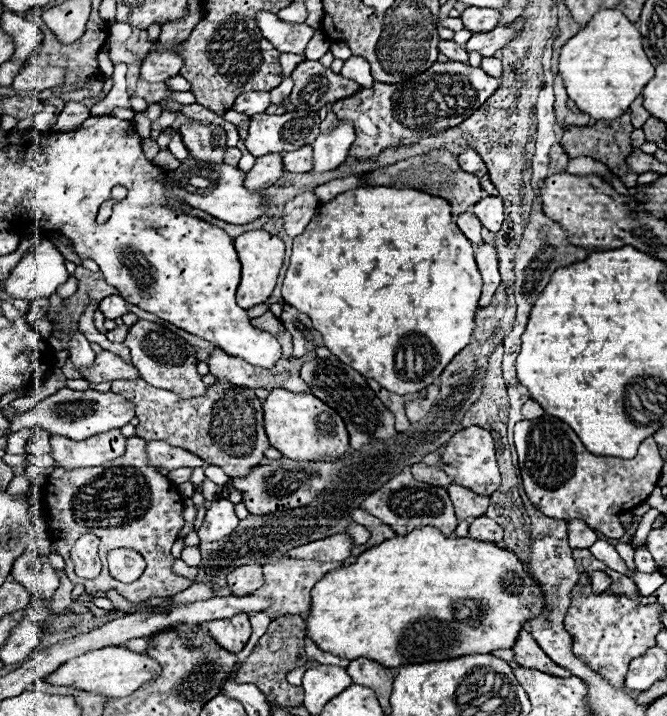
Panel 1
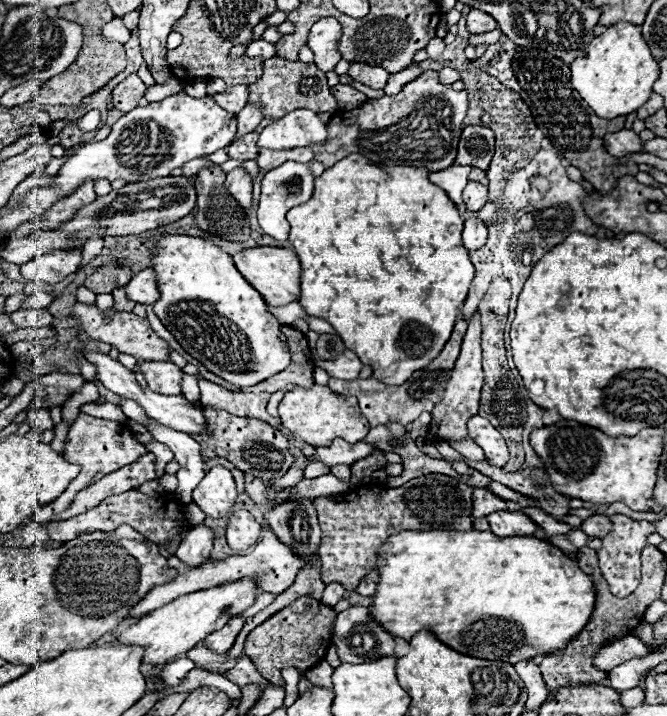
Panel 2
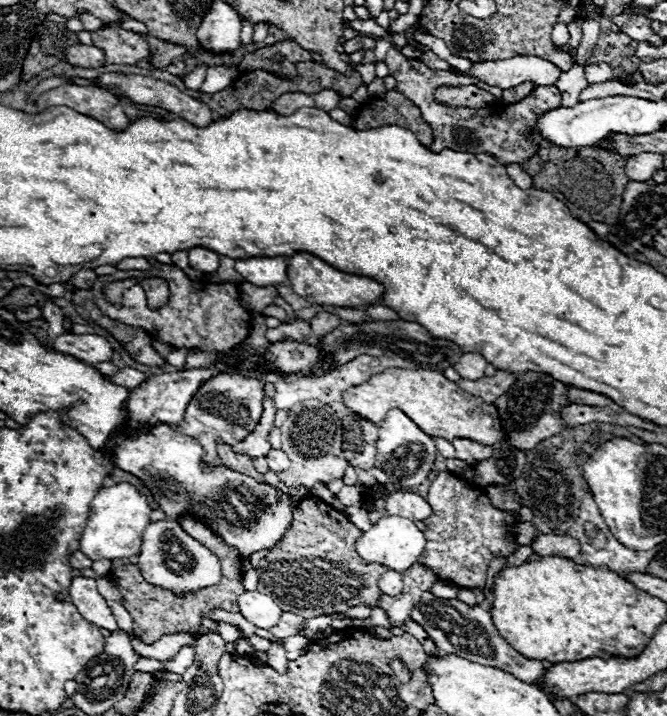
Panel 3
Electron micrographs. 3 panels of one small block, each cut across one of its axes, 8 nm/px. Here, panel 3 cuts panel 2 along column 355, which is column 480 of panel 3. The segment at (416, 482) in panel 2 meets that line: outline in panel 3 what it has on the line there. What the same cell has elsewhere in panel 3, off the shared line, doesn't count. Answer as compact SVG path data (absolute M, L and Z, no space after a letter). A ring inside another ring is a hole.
M440 472L434 478L428 490L428 500L432 506L432 516L424 520L428 526L428 530L424 530L428 542L418 562L438 572L438 578L444 582L482 590L486 586L492 558L508 558L514 554L514 550L508 550L506 546L514 526L512 518L508 512L496 510L482 490L450 472Z

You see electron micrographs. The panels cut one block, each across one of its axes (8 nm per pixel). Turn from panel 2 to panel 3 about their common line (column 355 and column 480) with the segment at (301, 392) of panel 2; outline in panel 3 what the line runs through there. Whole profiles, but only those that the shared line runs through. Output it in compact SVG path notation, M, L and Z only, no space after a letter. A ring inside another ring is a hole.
M388 368L386 372L372 376L368 382L348 388L342 398L352 412L372 420L374 424L380 424L390 408L398 408L406 412L426 434L444 438L448 442L452 442L454 438L468 438L486 446L508 442L508 436L498 418L498 408L494 404L478 400L478 396L464 392L442 372Z

